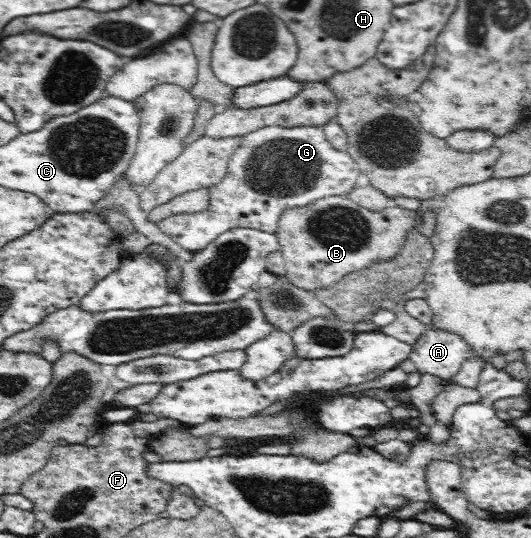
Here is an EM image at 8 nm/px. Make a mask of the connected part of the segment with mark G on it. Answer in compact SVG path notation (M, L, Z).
M263 127L249 133L228 160L228 173L220 184L209 189L211 204L207 212L175 214L159 221L156 225L164 234L179 243L189 254L195 253L213 243L219 235L234 228L251 228L274 234L278 230L278 219L291 208L310 206L319 199L337 195L347 197L355 187L359 175L357 162L348 151L333 147L321 128Z

